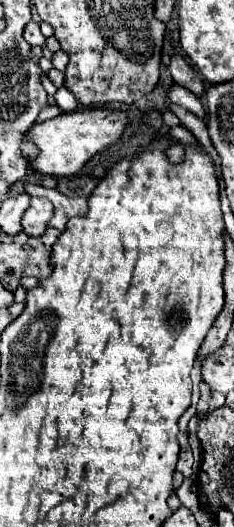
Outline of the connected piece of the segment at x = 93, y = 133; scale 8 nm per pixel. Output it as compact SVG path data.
M90 109L90 111L72 111L60 113L54 119L34 123L30 133L24 133L24 141L30 141L38 147L38 155L28 159L28 167L34 173L50 175L50 177L72 177L78 173L84 163L106 145L114 143L128 123L126 113L112 111L112 109Z

